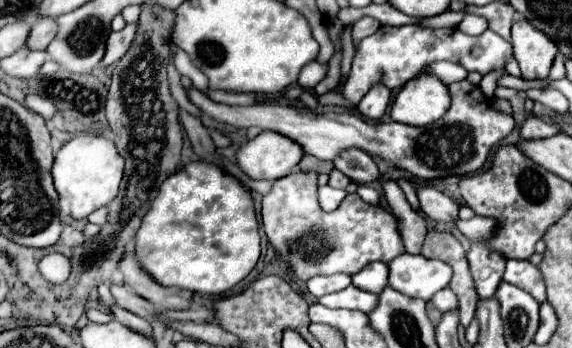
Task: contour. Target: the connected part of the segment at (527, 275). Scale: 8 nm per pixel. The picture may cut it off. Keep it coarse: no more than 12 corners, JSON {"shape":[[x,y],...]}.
{"shape":[[508,259],[506,283],[544,303],[544,279],[530,261]]}

